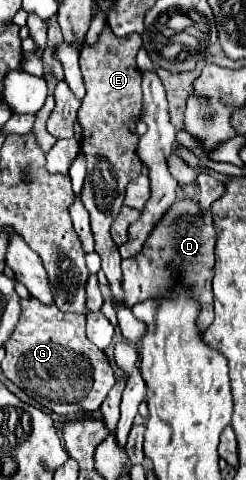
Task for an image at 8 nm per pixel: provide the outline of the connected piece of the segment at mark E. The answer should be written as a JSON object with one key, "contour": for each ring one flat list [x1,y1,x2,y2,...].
{"contour":[[105,25,97,45,85,45,81,49,79,55,79,63,81,63,81,71,83,71,83,79,85,79,85,87,87,87,87,95,81,103,79,109,79,123,83,125,83,141,81,141,81,149,87,157,87,177,85,177,85,185,81,191,81,199,85,209,91,215,91,229,95,235,95,251,101,255,103,259,103,273,109,281,109,289,113,293,113,301,115,303,123,303,123,287,121,287,121,257,119,257,119,249,111,239,109,227,115,221,123,199,125,199,125,185,133,179,139,177,141,173,141,159,137,157,137,141,139,135,135,131,137,119,141,117,141,105,143,105,143,93,141,93,141,71,137,69,135,63,135,55,141,49,141,35,133,33,129,37,117,37,113,35,113,31,109,29,109,25]]}

